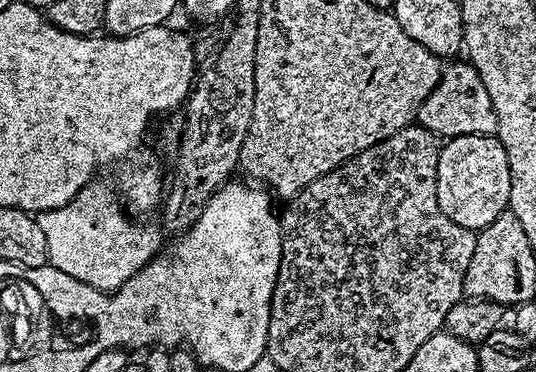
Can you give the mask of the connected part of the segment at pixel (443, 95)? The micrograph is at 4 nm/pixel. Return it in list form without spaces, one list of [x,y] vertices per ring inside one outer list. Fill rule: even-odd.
[[[470,62],[463,64],[448,63],[443,69],[443,77],[437,86],[421,102],[417,123],[440,138],[452,136],[494,136],[499,131],[499,119],[493,110],[489,90]],[[451,64],[451,65],[450,65]]]

